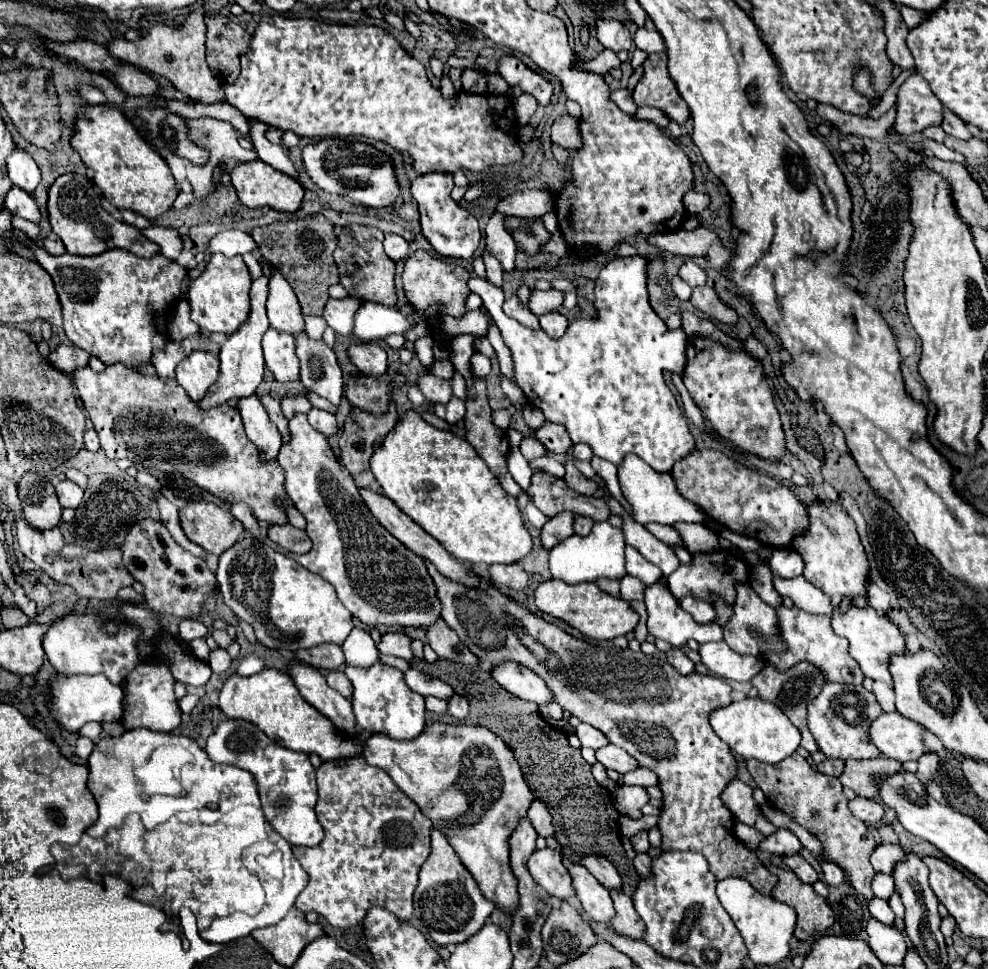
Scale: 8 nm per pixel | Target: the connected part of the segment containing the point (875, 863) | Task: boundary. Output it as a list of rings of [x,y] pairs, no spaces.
[[[878,844],[876,850],[872,852],[870,856],[870,862],[872,862],[872,868],[876,872],[882,872],[882,874],[890,874],[892,868],[894,868],[894,862],[900,860],[904,854],[904,850],[896,844]]]

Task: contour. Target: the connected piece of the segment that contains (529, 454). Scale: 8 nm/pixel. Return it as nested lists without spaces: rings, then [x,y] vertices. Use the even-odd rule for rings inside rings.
[[[526,436],[526,438],[520,442],[520,452],[522,452],[522,456],[524,456],[526,460],[534,460],[534,458],[538,458],[538,456],[544,456],[546,448],[544,448],[536,438]]]

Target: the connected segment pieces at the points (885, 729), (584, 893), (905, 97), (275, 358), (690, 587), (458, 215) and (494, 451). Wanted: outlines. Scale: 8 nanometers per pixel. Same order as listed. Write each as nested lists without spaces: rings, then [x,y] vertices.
[[[884,712],[876,720],[872,720],[870,740],[884,756],[900,760],[901,763],[906,760],[918,760],[926,752],[920,726],[900,716],[898,712]]]
[[[574,864],[570,868],[570,876],[576,896],[580,898],[582,908],[590,916],[590,920],[600,924],[610,924],[612,918],[616,916],[610,892],[582,864]]]
[[[920,74],[908,78],[896,96],[896,122],[894,130],[902,136],[922,132],[926,126],[940,124],[942,104],[930,90]]]
[[[270,328],[262,340],[264,360],[270,372],[278,382],[298,380],[300,376],[300,360],[296,356],[296,342],[292,334],[278,332]]]
[[[696,552],[690,564],[680,564],[680,568],[668,576],[668,586],[676,598],[694,596],[714,606],[714,596],[720,596],[728,606],[734,606],[736,582],[724,582],[728,576],[728,570],[712,564],[708,554]]]
[[[434,172],[432,176],[418,176],[412,182],[412,196],[416,198],[420,206],[420,224],[422,232],[432,244],[432,248],[444,256],[444,258],[462,258],[468,260],[474,256],[478,244],[480,244],[480,230],[478,220],[460,208],[452,198],[450,192],[454,188],[452,176],[440,176],[440,172]]]
[[[474,378],[472,388],[468,388],[470,400],[466,402],[466,440],[476,448],[482,460],[488,464],[490,472],[500,478],[508,472],[506,458],[510,452],[510,442],[504,430],[492,422],[492,410],[486,398],[486,384],[482,378]]]

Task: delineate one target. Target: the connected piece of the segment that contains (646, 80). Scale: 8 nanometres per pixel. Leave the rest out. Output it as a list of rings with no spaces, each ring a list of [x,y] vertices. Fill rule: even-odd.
[[[666,52],[648,54],[644,62],[644,76],[636,84],[634,102],[638,106],[654,106],[666,112],[678,124],[684,124],[690,116],[690,108],[680,96],[666,66]]]

